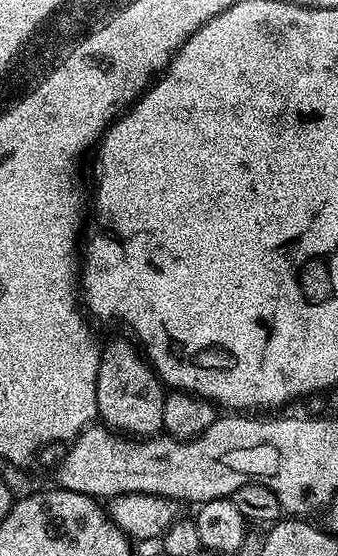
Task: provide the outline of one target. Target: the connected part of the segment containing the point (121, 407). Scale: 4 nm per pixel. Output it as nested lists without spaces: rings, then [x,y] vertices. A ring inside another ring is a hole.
[[[112,339],[103,344],[96,382],[96,414],[103,426],[117,433],[128,437],[155,437],[164,431],[166,388],[141,348],[128,339]]]

